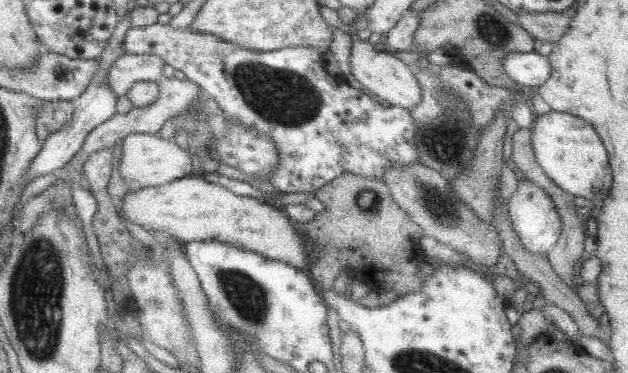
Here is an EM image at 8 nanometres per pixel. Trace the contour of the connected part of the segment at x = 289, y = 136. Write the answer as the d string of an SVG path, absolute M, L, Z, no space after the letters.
M156 22L150 26L130 27L123 38L123 49L124 52L128 54L157 54L165 60L166 64L172 65L175 70L182 70L188 77L188 80L195 82L201 88L201 91L204 92L205 96L209 96L212 100L215 100L221 110L223 110L223 114L229 122L237 122L237 124L244 128L253 128L260 134L269 136L276 145L279 159L277 160L278 166L276 166L274 174L268 178L268 181L270 181L272 186L278 189L280 193L314 193L322 186L328 185L328 182L342 177L346 172L350 172L350 174L358 175L360 177L382 180L384 172L386 172L388 167L392 167L392 165L400 165L400 167L402 167L402 165L412 165L413 162L419 160L419 152L415 143L415 128L417 126L412 118L411 112L403 106L384 104L377 98L374 98L370 93L366 92L363 88L350 88L350 86L346 84L344 77L336 77L327 71L324 63L324 53L316 47L295 46L284 47L280 50L260 52L258 50L244 48L233 42L226 42L211 34L196 32L189 26L185 28L174 28L169 24L162 25L161 23Z

